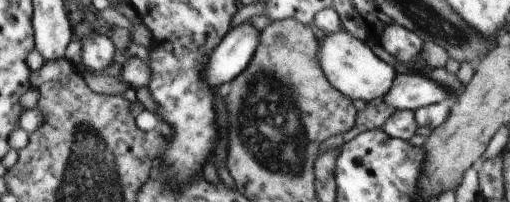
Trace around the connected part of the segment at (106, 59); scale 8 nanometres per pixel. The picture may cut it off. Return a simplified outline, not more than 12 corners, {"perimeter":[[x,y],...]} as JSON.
{"perimeter":[[98,32],[81,37],[84,66],[99,72],[114,62],[115,46]]}

